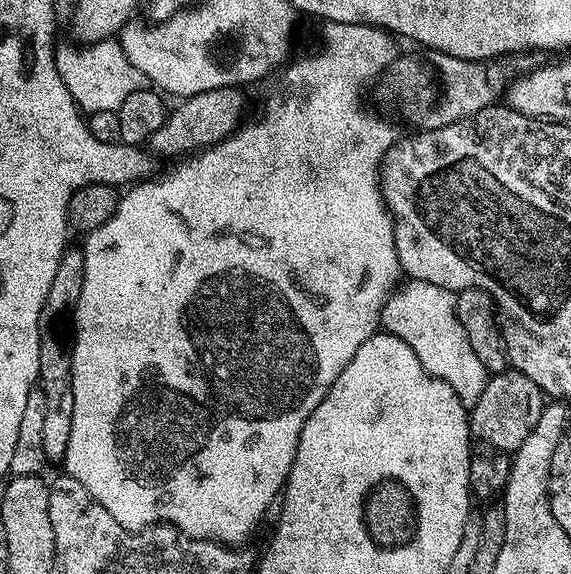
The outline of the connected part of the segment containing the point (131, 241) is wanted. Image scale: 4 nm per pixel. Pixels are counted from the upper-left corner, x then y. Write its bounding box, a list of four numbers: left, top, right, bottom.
[64,22,400,545]

